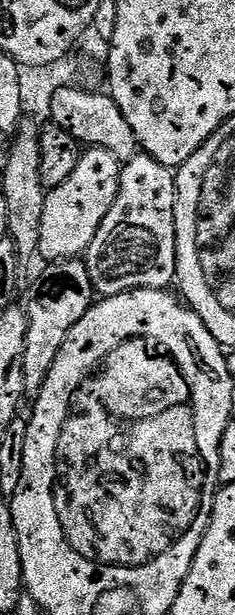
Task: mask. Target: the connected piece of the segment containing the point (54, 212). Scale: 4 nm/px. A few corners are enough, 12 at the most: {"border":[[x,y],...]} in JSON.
{"border":[[86,147],[48,189],[45,262],[84,257],[119,194],[122,161]]}

